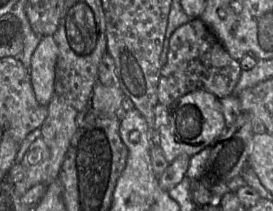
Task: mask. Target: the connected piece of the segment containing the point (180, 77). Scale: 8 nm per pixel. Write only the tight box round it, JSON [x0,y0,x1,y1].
[158,17,242,106]

